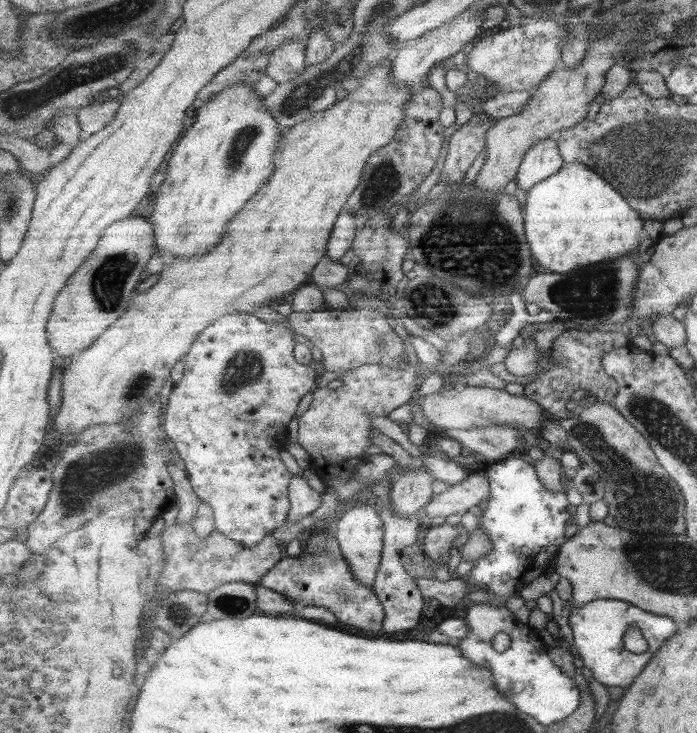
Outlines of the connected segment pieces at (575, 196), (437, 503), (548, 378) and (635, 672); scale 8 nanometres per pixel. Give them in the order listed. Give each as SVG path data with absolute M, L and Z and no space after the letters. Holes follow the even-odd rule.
M571 162L557 174L526 192L524 226L534 260L541 268L564 274L578 266L600 264L637 251L643 229L640 213L628 206L625 198L604 178L581 162Z
M469 472L462 482L450 485L447 491L434 496L430 504L424 508L422 517L431 520L436 516L462 515L477 509L478 504L487 500L489 494L487 476Z
M569 328L554 339L550 349L550 355L553 356L553 366L549 370L542 372L531 384L525 387L524 394L530 400L541 404L549 416L558 418L566 418L566 402L556 402L552 406L546 406L546 392L534 392L534 390L542 390L542 388L554 388L554 392L562 392L562 396L570 396L572 392L577 390L585 390L593 400L603 400L604 402L613 402L617 393L617 383L613 378L606 374L602 366L602 359L606 354L615 348L622 348L630 344L629 338L623 333L610 331L607 328L596 328L592 330L582 330Z
M596 600L588 602L578 608L570 603L570 617L568 624L572 628L574 646L582 657L584 668L591 670L593 678L607 687L621 686L624 690L629 687L636 677L644 670L654 653L677 632L676 625L670 617L644 612L628 602L617 600ZM632 625L638 626L643 637L648 642L648 650L642 654L629 652L623 638Z

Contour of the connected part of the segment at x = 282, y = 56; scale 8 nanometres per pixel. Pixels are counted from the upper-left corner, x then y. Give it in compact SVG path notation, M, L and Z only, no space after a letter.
M293 40L285 42L274 53L270 61L269 74L279 83L290 82L300 78L309 68L306 42Z

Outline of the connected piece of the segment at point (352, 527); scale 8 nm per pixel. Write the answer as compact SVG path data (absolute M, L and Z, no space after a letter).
M370 503L350 507L342 515L337 524L337 537L339 538L342 552L353 568L354 574L360 583L368 587L375 587L379 570L385 553L385 520L382 518L379 505L370 506Z

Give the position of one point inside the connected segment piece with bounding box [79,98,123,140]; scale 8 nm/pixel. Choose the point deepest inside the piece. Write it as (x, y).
(94, 119)

